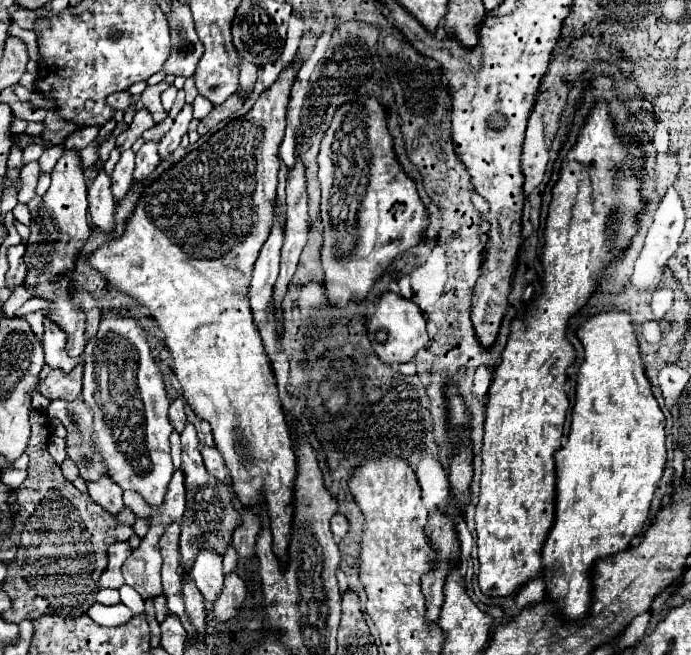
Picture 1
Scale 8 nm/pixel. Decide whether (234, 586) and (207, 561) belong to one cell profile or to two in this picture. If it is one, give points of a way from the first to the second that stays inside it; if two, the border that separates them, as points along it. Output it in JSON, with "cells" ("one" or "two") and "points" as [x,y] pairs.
{"cells":"two","points":[[210,613],[212,611],[213,602],[217,599],[217,596],[220,596],[221,590],[223,589],[224,573]]}

